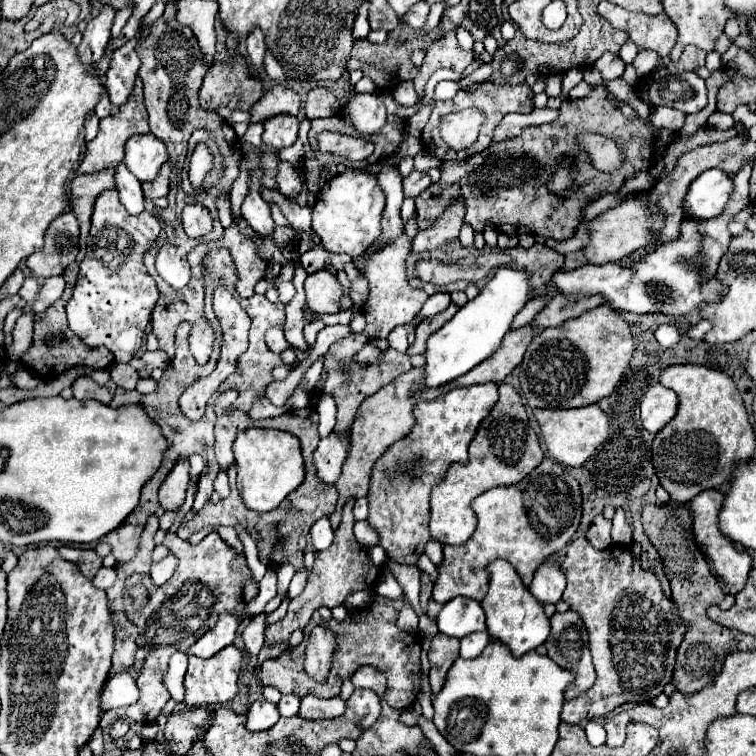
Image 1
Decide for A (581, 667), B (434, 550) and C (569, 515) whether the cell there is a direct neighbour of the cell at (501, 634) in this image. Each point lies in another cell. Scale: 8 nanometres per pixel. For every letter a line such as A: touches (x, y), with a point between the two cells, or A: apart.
A: touches (549, 631)
B: apart
C: touches (514, 570)

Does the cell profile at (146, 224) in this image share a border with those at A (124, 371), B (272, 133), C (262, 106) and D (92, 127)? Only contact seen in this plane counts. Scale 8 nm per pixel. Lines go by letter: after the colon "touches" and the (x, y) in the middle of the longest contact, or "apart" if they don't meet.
A: touches (121, 362)
B: apart
C: apart
D: apart

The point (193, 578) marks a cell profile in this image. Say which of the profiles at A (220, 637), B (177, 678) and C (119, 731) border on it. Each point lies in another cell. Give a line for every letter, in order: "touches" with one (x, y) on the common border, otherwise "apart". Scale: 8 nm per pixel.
A: touches (214, 626)
B: touches (165, 671)
C: touches (122, 719)

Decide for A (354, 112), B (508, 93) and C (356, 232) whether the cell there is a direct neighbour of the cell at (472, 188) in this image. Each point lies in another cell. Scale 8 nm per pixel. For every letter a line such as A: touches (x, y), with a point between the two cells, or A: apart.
A: apart
B: touches (468, 157)
C: apart

